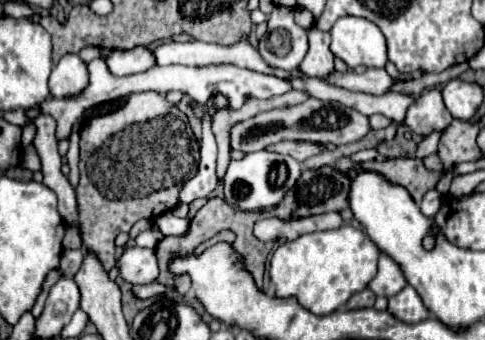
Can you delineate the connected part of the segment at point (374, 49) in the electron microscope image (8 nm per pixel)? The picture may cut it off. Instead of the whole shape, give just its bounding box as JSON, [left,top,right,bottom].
[331,16,387,70]

